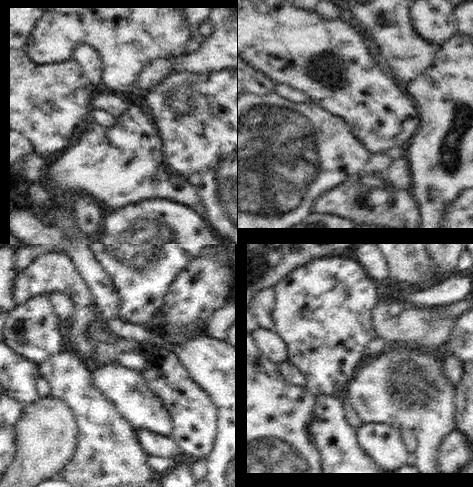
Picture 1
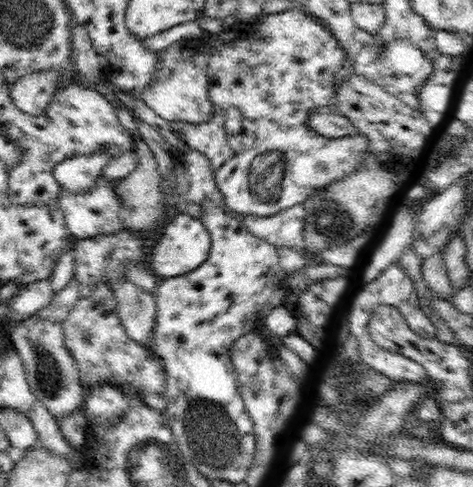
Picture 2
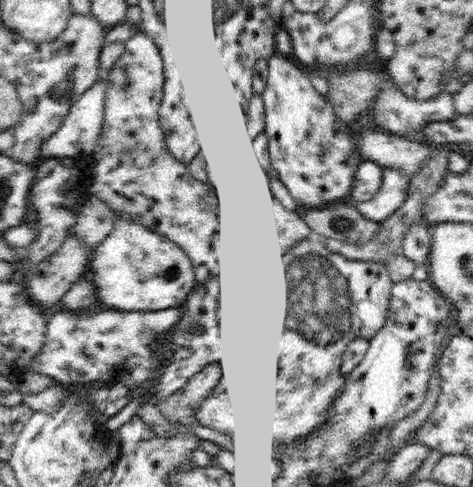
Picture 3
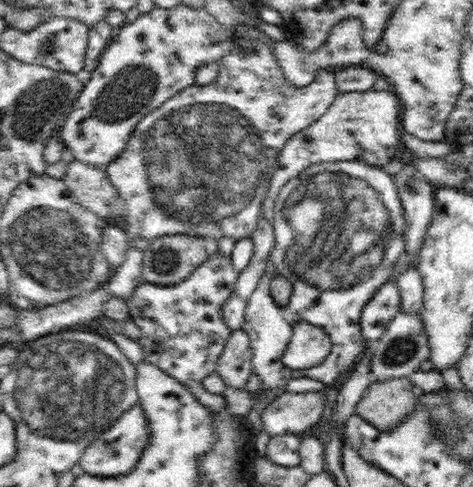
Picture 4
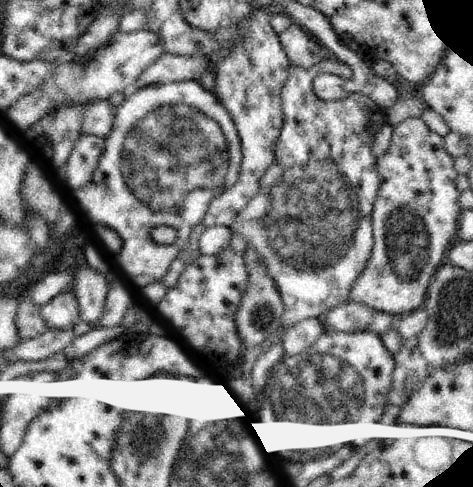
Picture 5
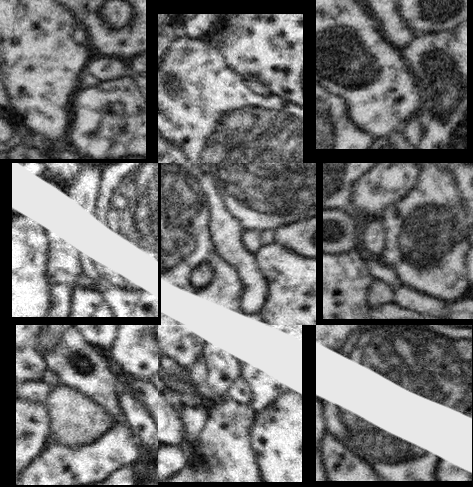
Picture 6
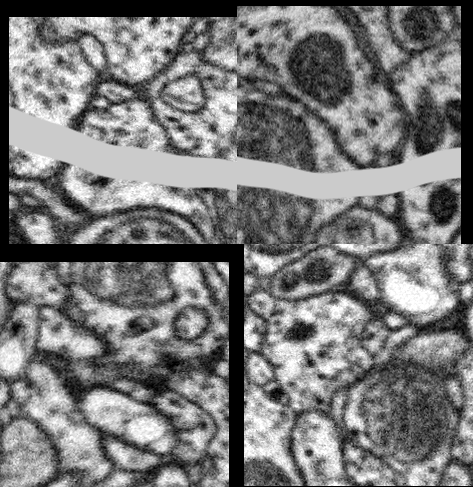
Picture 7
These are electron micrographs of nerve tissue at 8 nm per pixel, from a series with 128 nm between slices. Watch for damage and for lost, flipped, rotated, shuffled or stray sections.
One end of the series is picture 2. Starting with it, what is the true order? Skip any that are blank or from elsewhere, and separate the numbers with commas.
2, 3, 1, 7, 6, 4, 5

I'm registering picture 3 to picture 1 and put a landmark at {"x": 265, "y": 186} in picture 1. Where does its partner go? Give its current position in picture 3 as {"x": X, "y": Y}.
{"x": 310, "y": 273}

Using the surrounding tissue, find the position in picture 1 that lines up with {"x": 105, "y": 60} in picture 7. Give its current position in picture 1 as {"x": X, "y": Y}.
{"x": 103, "y": 65}

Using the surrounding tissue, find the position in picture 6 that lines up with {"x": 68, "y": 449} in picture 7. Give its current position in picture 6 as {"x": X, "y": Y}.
{"x": 108, "y": 425}

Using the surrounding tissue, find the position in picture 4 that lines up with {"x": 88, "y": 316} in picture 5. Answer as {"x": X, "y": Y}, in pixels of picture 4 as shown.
{"x": 264, "y": 427}

